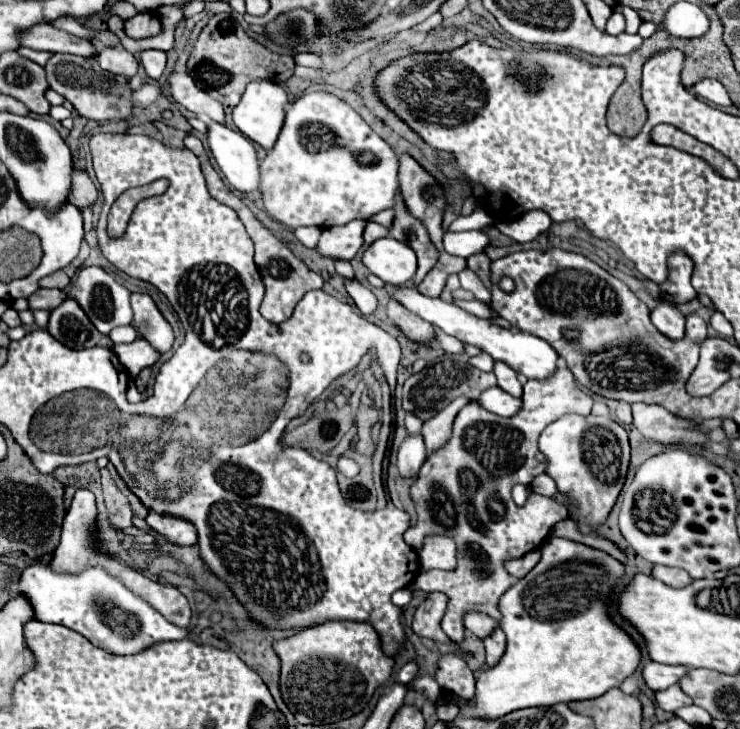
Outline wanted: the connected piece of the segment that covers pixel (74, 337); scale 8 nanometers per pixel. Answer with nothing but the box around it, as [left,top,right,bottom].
[47,299,113,349]

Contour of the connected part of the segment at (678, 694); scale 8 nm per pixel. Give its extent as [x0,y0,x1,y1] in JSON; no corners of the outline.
[655,685,693,711]

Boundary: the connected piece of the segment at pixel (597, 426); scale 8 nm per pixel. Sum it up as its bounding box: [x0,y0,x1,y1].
[539,415,627,533]

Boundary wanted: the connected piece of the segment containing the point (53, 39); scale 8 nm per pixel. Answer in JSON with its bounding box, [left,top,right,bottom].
[21,25,99,59]

